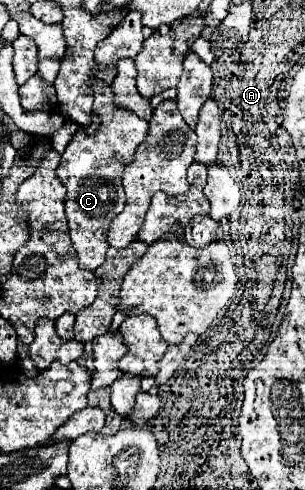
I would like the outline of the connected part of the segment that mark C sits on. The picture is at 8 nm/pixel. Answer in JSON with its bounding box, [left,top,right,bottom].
[57,80,149,270]

